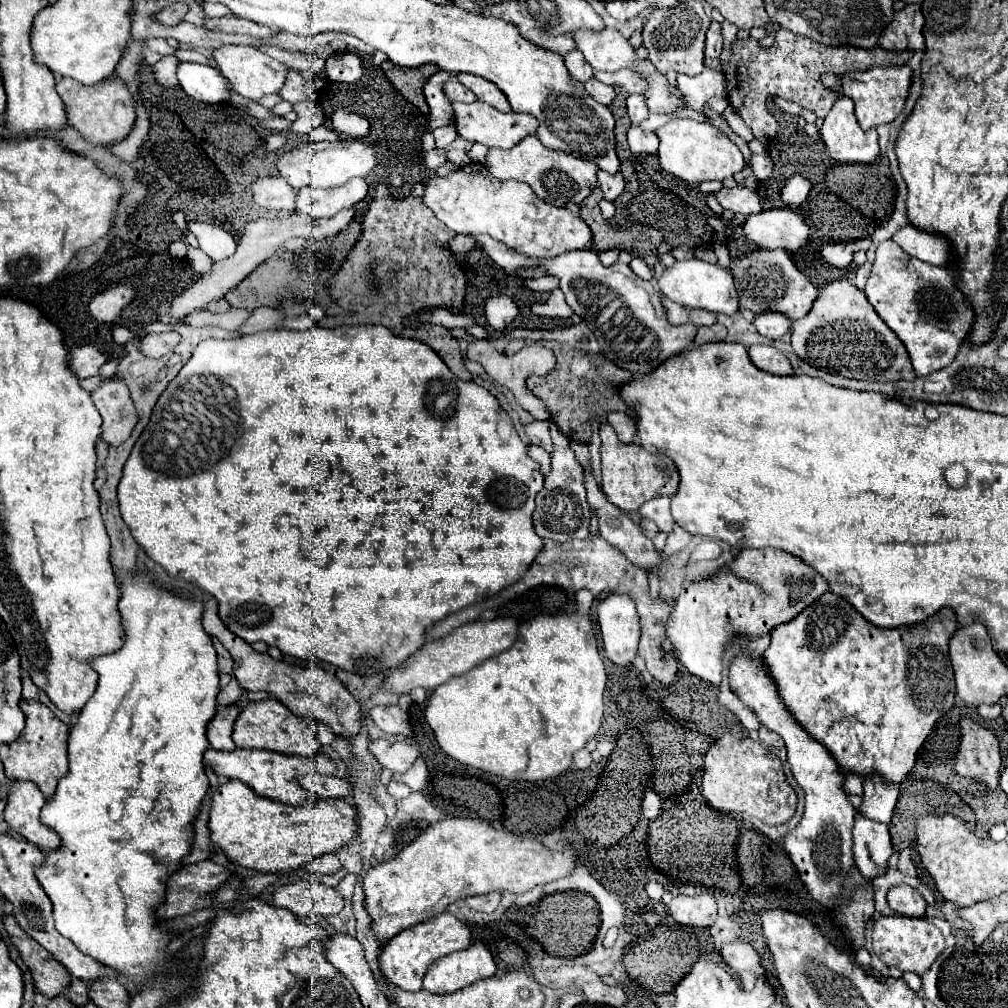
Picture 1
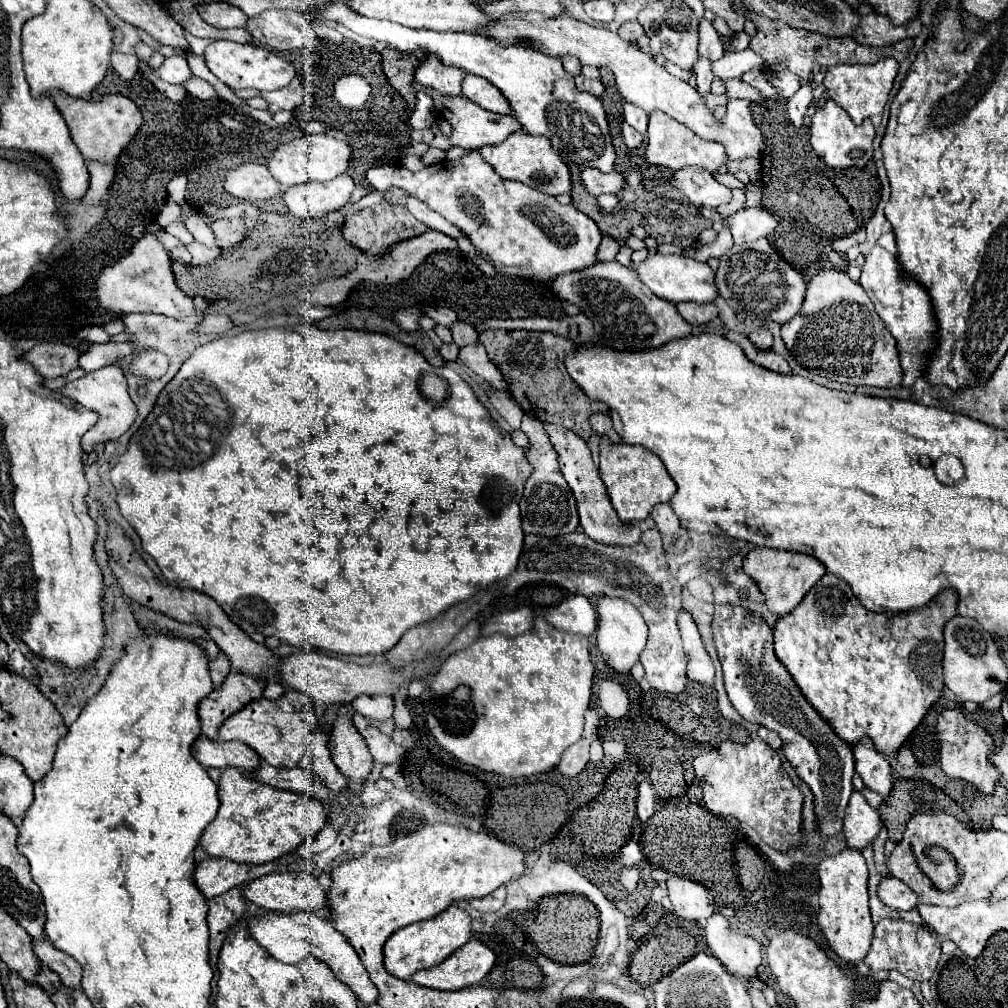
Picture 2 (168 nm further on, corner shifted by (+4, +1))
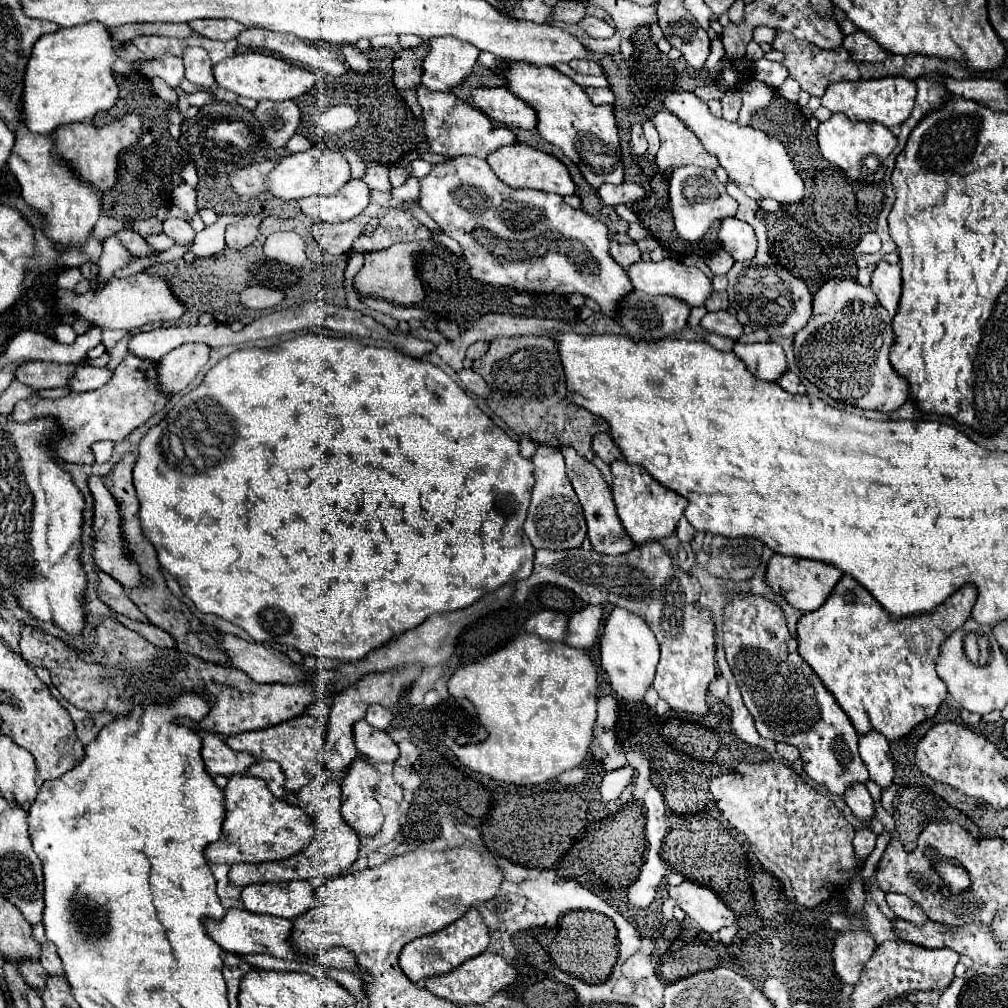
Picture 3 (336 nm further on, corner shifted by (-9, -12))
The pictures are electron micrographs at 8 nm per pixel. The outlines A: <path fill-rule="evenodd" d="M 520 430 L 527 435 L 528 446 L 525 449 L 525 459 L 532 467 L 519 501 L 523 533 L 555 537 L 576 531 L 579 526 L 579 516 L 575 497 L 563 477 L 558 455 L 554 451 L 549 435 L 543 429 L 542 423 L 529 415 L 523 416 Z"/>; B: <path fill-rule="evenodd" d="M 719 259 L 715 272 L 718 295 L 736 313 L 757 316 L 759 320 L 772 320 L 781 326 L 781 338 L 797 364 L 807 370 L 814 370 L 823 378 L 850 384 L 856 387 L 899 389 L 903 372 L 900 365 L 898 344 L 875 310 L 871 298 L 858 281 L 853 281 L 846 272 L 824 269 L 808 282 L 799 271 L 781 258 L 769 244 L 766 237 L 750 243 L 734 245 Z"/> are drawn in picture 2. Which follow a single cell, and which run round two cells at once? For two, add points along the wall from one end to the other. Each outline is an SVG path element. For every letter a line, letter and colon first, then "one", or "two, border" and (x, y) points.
A: one
B: two, border (807, 282), (805, 284), (804, 298), (799, 309), (781, 324)

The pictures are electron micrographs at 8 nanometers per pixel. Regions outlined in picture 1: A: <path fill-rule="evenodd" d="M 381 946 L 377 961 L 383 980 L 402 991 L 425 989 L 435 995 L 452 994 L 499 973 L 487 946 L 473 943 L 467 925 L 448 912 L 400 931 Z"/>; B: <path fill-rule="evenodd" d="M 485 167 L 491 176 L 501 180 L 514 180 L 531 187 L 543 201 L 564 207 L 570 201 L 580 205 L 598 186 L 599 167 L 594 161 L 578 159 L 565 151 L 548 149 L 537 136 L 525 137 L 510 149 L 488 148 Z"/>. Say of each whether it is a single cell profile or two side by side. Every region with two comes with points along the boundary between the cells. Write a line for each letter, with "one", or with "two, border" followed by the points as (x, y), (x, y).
A: two, border (473, 943), (438, 958), (424, 974), (422, 978), (423, 988)
B: one

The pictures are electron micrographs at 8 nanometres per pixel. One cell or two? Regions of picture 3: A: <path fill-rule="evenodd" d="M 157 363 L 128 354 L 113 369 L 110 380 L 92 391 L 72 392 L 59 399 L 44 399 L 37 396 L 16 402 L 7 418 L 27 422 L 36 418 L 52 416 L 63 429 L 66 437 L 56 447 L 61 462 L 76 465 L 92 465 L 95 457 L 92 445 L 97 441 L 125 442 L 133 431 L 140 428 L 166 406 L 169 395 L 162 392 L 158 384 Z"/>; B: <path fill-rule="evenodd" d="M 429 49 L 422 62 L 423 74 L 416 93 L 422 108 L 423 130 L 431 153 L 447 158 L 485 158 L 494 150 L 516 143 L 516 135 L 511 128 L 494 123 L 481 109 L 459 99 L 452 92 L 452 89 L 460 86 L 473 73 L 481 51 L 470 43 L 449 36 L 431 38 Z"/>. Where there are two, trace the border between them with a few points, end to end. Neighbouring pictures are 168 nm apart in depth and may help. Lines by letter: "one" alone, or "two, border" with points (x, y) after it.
A: one
B: two, border (420, 84), (424, 84), (431, 90), (451, 92)

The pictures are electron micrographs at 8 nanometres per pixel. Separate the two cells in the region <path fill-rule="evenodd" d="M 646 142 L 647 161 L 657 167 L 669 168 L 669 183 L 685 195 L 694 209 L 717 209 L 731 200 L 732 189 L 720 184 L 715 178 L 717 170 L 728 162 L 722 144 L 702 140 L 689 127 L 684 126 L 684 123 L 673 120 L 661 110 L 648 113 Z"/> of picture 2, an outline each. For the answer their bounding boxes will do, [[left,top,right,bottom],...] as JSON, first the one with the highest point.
[[645,110,728,176],[669,165,732,209]]

